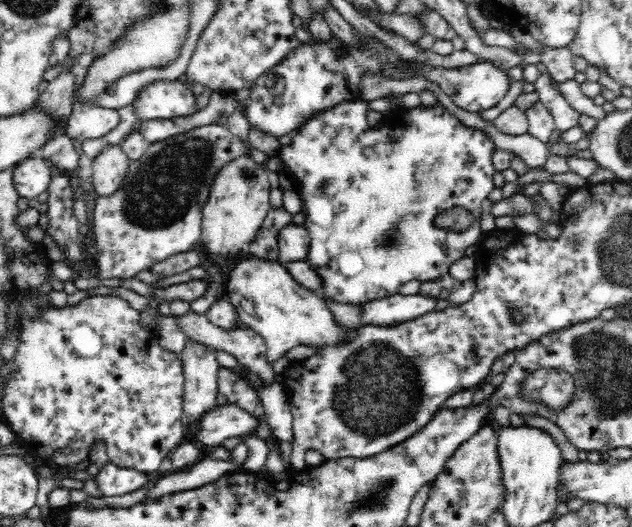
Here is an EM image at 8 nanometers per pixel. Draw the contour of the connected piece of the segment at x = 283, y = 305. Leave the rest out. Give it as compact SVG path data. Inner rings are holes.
M254 255L244 257L234 263L227 276L225 298L236 308L241 325L253 329L264 338L266 358L269 363L276 362L287 351L299 345L306 345L314 352L324 346L341 346L346 342L350 343L359 330L359 327L340 325L320 294L300 285L288 268L278 261L266 261Z

